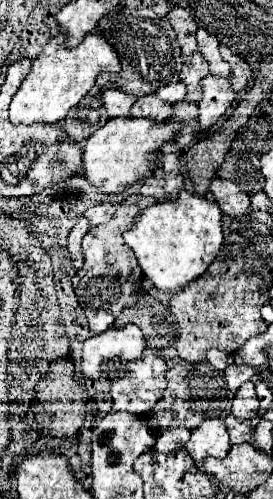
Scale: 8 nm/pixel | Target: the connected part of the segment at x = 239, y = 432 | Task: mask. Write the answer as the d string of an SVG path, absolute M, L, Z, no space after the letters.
M233 414L225 418L225 424L231 434L231 444L243 444L251 442L251 432L253 432L253 422L251 420L237 420Z

